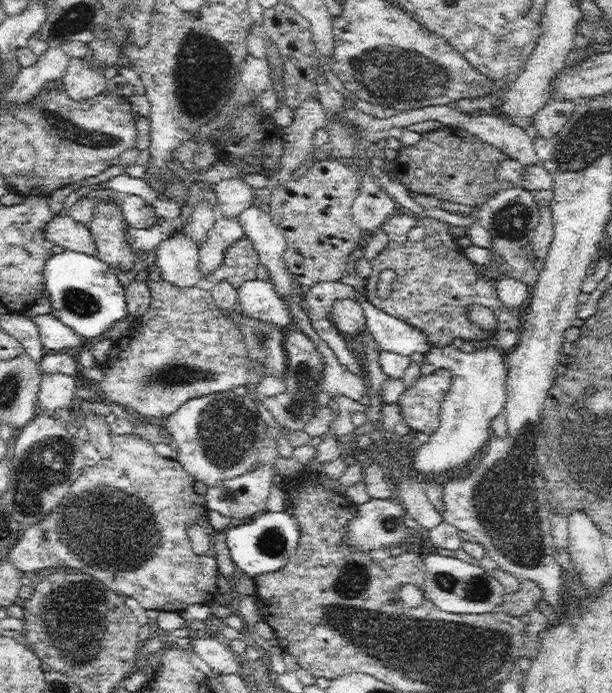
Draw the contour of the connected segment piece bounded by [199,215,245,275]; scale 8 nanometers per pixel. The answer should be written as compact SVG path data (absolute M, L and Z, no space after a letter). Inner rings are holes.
M219 215L208 231L206 240L199 246L199 271L212 275L222 264L226 250L244 235L239 217Z

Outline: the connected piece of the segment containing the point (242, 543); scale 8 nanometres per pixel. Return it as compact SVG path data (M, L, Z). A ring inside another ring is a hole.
M289 508L280 512L265 511L254 516L251 521L226 530L227 548L235 566L247 575L271 573L280 570L297 549L301 535L295 516Z

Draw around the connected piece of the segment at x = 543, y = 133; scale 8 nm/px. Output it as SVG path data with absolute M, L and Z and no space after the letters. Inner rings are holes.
M550 99L534 117L533 125L538 130L537 136L551 140L562 130L562 126L569 122L576 106L574 101L568 99L563 101Z

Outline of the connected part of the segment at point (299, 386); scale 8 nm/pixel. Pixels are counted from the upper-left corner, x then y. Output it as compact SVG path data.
M291 318L291 324L284 328L284 349L287 355L287 372L284 374L286 390L284 393L262 400L262 403L272 413L279 426L274 429L278 451L281 457L293 457L297 441L303 439L302 428L314 418L314 409L318 406L317 395L320 394L325 368L316 345L297 328Z

